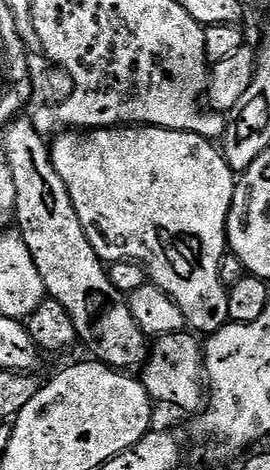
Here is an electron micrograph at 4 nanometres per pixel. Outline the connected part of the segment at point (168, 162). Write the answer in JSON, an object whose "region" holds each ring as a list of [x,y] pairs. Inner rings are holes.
{"region":[[[153,125],[143,127],[117,127],[115,129],[89,129],[87,131],[65,131],[51,142],[52,162],[54,171],[66,183],[66,191],[70,191],[70,199],[74,203],[74,211],[78,211],[78,219],[82,223],[82,231],[86,231],[86,239],[90,239],[90,247],[100,256],[105,263],[117,261],[135,261],[144,270],[147,280],[157,285],[182,311],[187,328],[200,335],[211,335],[217,333],[222,326],[229,324],[228,302],[229,286],[222,283],[220,264],[222,259],[229,252],[227,239],[227,219],[230,215],[231,203],[234,199],[237,174],[229,167],[223,152],[216,149],[211,140],[207,137],[199,137],[196,133],[184,133],[181,129],[159,129]]]}

